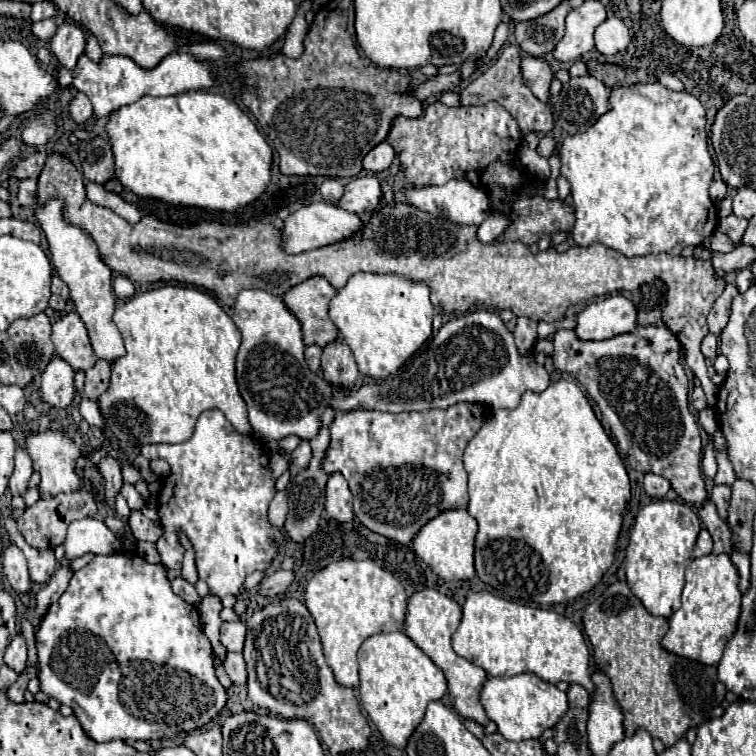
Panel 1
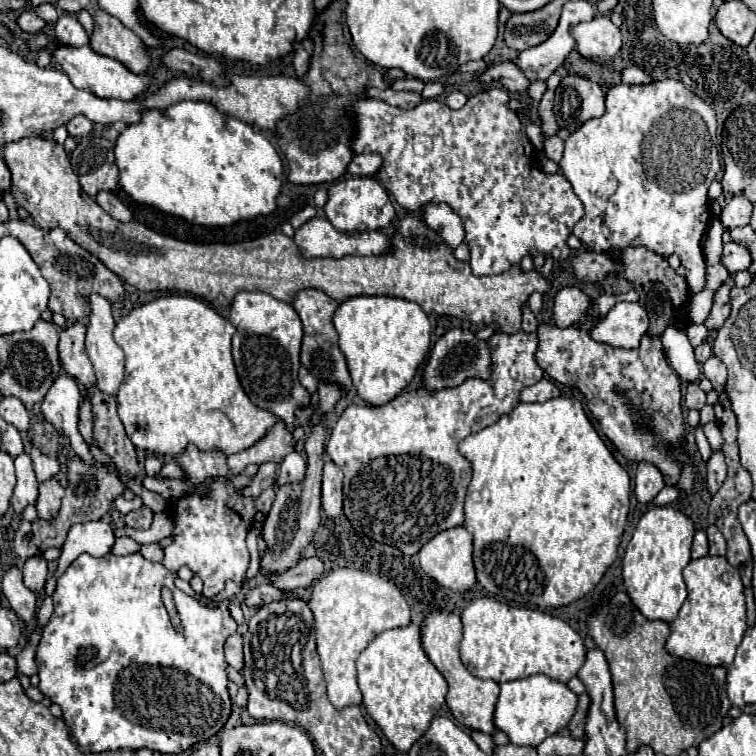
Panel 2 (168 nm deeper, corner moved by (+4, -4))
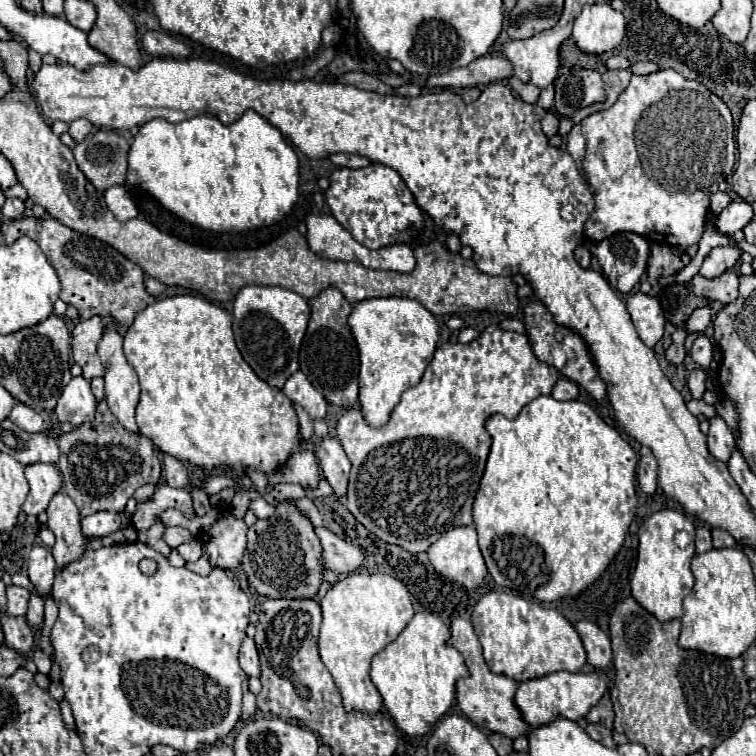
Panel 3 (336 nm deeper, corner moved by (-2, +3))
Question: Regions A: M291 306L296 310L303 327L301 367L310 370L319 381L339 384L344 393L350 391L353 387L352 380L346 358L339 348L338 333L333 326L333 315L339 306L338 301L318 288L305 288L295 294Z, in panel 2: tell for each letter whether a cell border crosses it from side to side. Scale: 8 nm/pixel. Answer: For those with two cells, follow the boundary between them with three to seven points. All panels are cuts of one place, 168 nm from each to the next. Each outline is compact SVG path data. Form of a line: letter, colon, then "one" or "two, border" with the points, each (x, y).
A: one

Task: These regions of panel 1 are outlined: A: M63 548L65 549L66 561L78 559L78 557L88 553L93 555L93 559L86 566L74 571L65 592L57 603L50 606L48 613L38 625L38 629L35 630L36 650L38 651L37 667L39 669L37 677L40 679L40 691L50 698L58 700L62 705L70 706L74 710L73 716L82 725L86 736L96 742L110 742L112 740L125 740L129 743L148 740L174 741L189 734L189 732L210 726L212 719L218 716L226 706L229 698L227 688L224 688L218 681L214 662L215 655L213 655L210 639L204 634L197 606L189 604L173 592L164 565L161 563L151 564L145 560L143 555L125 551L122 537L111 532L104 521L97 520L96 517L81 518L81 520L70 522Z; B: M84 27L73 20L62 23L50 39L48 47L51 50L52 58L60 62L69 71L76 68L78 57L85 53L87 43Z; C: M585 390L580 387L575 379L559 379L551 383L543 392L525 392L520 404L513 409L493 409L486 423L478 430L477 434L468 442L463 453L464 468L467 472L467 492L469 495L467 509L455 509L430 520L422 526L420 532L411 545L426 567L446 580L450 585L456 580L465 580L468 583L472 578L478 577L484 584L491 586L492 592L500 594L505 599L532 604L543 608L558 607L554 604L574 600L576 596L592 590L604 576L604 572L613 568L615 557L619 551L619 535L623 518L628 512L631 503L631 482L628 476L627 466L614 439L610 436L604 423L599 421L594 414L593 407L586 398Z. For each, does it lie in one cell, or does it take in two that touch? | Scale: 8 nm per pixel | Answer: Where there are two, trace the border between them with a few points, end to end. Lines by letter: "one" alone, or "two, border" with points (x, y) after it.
A: two, border (123, 550), (106, 555), (93, 555)
B: one
C: two, border (467, 509), (467, 512), (477, 524), (473, 554), (474, 571), (477, 575)

